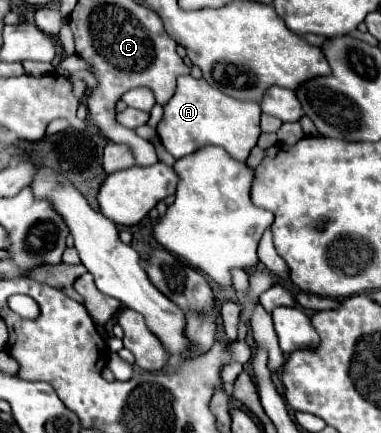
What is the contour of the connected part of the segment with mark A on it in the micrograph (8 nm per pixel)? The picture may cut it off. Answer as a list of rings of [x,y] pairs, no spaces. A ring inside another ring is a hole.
[[[179,76],[173,98],[163,106],[163,118],[157,124],[157,134],[165,150],[175,160],[195,152],[201,146],[213,144],[225,148],[233,160],[245,162],[261,134],[259,116],[259,104],[241,102],[231,96],[225,96],[217,88],[211,88],[203,78],[195,80],[193,76]]]

